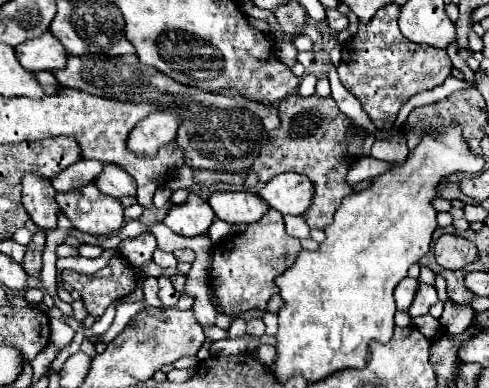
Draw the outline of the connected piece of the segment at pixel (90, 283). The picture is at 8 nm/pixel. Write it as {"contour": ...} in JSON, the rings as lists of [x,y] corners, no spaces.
{"contour":[[[119,254],[113,256],[105,268],[91,276],[73,270],[63,270],[61,276],[65,284],[73,286],[81,294],[81,300],[93,318],[99,318],[111,302],[133,292],[137,280],[135,270]]]}

